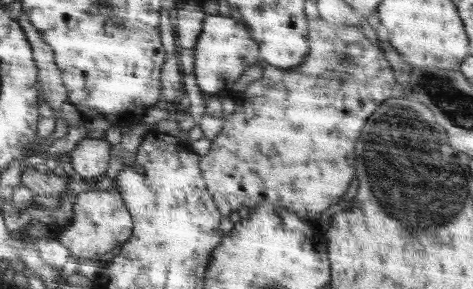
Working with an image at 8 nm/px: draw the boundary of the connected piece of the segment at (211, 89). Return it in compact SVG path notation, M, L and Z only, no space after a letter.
M206 16L194 50L194 79L205 95L227 93L246 67L261 62L259 46L252 40L250 29L231 16Z

